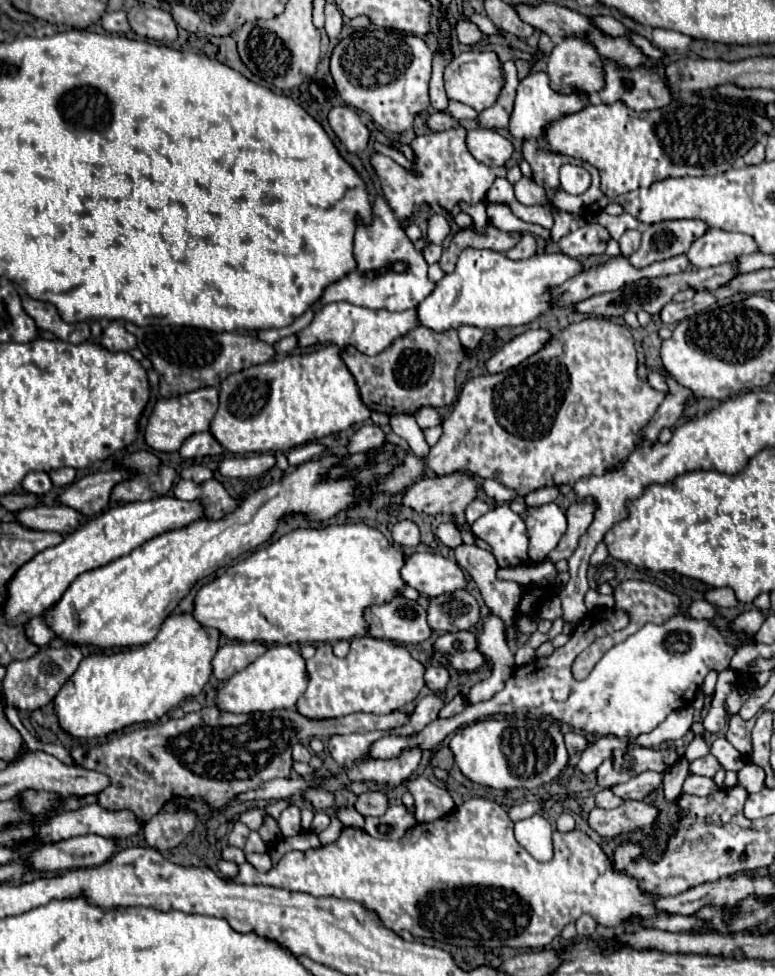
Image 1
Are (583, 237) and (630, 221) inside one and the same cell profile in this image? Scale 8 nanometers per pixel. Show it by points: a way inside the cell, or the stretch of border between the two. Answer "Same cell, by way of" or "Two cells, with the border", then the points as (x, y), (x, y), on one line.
Two cells, with the border (592, 219), (593, 221), (602, 224), (602, 226), (605, 226), (605, 229), (608, 229), (610, 236), (612, 236), (612, 239)

